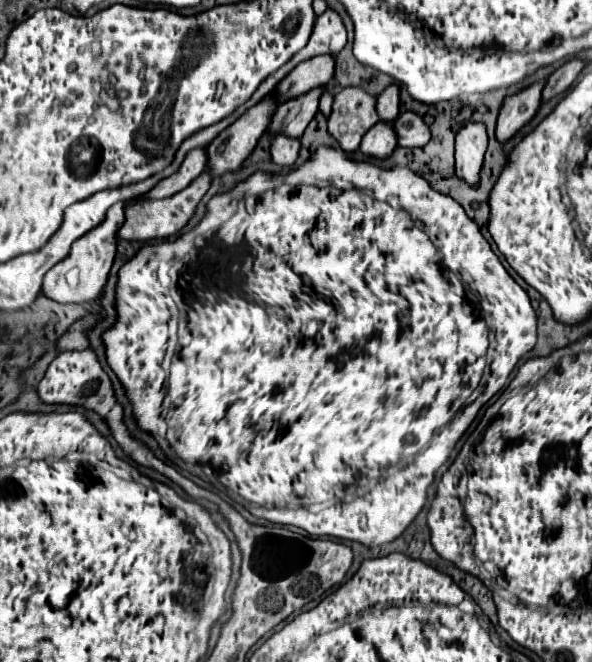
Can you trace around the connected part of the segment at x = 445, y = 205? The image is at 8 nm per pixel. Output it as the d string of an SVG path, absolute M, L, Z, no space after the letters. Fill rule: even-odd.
M323 144L323 146L319 146L319 148L317 148L317 150L315 150L315 152L313 152L313 154L311 154L311 158L309 158L309 160L307 160L307 162L305 162L305 164L301 164L301 166L299 166L299 168L293 168L293 170L291 170L291 172L287 172L287 174L281 174L281 176L273 176L273 174L269 174L269 173L266 173L266 172L262 172L262 171L258 171L258 172L256 172L256 173L254 173L254 174L253 174L253 175L251 175L251 176L249 176L249 178L247 178L247 179L246 179L246 180L244 180L244 181L243 181L243 182L241 182L241 183L239 183L239 184L238 184L238 185L236 185L236 186L235 186L235 187L234 187L234 188L231 188L231 190L230 190L230 191L228 191L228 192L226 192L226 193L223 193L223 194L218 194L218 195L215 195L215 196L214 196L214 197L213 197L213 198L212 198L212 199L211 199L211 200L210 200L210 201L209 201L209 203L208 203L208 205L207 205L207 212L206 212L206 214L205 214L205 216L204 216L204 217L203 217L203 219L202 219L202 220L201 220L201 221L200 221L200 222L199 222L199 224L198 224L198 225L196 225L196 226L195 226L195 227L194 227L194 228L193 228L193 229L192 229L192 230L191 230L191 231L189 231L189 232L187 232L187 234L183 234L183 236L179 236L179 238L177 238L177 240L173 240L173 242L161 242L161 244L149 244L149 246L143 246L143 248L141 248L141 250L139 250L139 252L137 252L137 254L135 254L135 256L133 256L133 258L131 258L131 260L127 260L127 262L125 262L125 264L123 264L123 266L121 266L121 270L119 270L119 280L117 280L117 292L115 292L115 310L117 310L117 322L115 322L115 324L113 324L113 326L111 326L111 328L109 328L109 330L107 330L107 334L105 334L105 336L103 336L103 344L105 344L105 350L107 350L107 364L109 364L109 366L111 366L111 370L113 370L113 372L115 372L115 374L117 374L117 378L119 378L119 380L121 380L121 384L123 384L123 386L125 386L125 388L127 388L127 398L129 398L129 402L131 402L131 406L133 406L133 414L135 414L135 420L137 420L137 426L139 426L139 428L141 428L141 430L145 430L145 432L149 432L149 434L151 434L151 436L153 436L153 438L155 438L155 440L157 440L157 442L159 442L159 446L161 446L161 448L165 448L165 446L167 446L167 449L166 449L166 451L165 451L165 453L166 453L166 455L167 455L167 457L168 457L168 459L169 459L169 460L170 460L170 461L171 461L171 462L173 462L173 461L174 461L174 459L175 459L175 457L176 457L176 454L177 454L177 456L179 456L179 458L181 458L181 460L183 460L183 462L195 462L195 464L198 464L198 465L199 465L199 467L198 467L198 468L199 468L199 469L198 469L198 468L197 468L197 474L198 474L198 475L199 475L199 473L198 473L198 471L199 471L199 472L200 472L200 473L201 473L201 475L202 475L202 474L203 474L203 473L204 473L204 475L205 475L205 469L204 469L204 471L203 471L203 467L204 467L204 468L205 468L205 464L207 464L207 466L211 466L211 468L213 468L213 472L215 472L215 474L217 474L217 478L219 478L219 482L221 482L221 484L223 484L223 486L224 486L224 487L225 487L225 488L226 488L226 493L227 493L227 495L228 495L228 496L229 496L229 497L230 497L230 498L231 498L231 499L232 499L232 500L234 500L234 501L236 501L236 502L237 502L237 503L239 503L239 504L240 504L240 505L242 505L242 506L244 506L244 507L245 507L245 508L246 508L246 509L247 509L247 510L248 510L248 511L249 511L249 512L251 512L251 514L253 514L253 516L257 516L257 518L265 518L265 520L269 520L269 522L275 522L275 524L283 524L283 526L297 526L297 528L303 528L303 530L305 530L305 532L307 532L307 534L311 534L311 536L333 536L333 538L341 538L341 540L351 540L351 542L361 542L361 544L365 544L365 546L381 546L381 544L387 544L387 542L393 542L393 540L395 540L395 538L399 538L399 536L401 536L401 534L403 534L403 532L405 532L405 528L407 528L407 526L409 526L409 524L411 524L411 522L413 522L413 520L415 520L415 518L417 518L417 514L419 514L419 512L421 512L421 510L423 510L423 506L425 506L425 502L427 502L427 492L429 492L429 486L431 486L431 484L433 484L433 480L435 480L435 474L437 474L437 470L439 470L439 468L441 468L441 466L443 466L443 464L445 464L445 462L447 462L447 458L449 458L449 454L451 454L451 450L453 450L453 446L455 446L455 444L457 444L457 442L459 442L459 438L461 438L461 436L463 436L463 434L465 434L465 432L467 432L467 428L469 428L469 426L471 426L471 422L473 422L473 420L475 420L475 418L477 418L477 414L479 414L479 410L481 410L481 408L483 408L483 406L485 406L485 404L487 404L487 402L489 402L489 400L491 400L491 398L493 398L493 396L495 396L495 394L497 394L497 392L501 392L501 390L503 390L503 388L505 388L505 386L507 386L507 384L509 384L509 382L510 382L510 380L511 380L511 378L512 378L512 376L513 376L513 375L514 375L514 373L513 373L513 372L515 372L515 368L517 368L517 364L519 364L519 360L521 360L521 358L523 358L523 356L525 356L525 354L527 354L527 352L531 352L531 350L533 350L533 348L535 348L535 344L537 344L537 314L535 314L535 310L533 310L533 306L531 306L531 300L529 300L529 296L527 296L527 292L525 292L525 290L523 290L523 288L521 288L521 286L519 286L519 284L517 284L517 282L515 282L515 280L513 280L513 278L511 278L511 276L509 276L509 272L507 272L507 270L505 270L505 268L503 268L503 264L501 264L501 262L499 262L499 258L497 258L497 256L495 256L495 252L493 252L493 250L491 250L491 246L489 246L489 242L487 242L487 240L485 240L485 238L483 238L483 234L481 234L481 230L479 230L479 226L477 226L477 224L475 224L475 222L473 222L473 220L471 220L471 218L469 218L469 216L467 216L467 214L465 214L465 210L463 210L463 206L461 206L461 204L459 204L459 202L455 202L455 200L453 200L453 198L451 198L451 196L445 196L445 194L441 194L441 192L437 192L437 190L433 190L433 188L431 188L431 184L429 184L429 182L427 182L427 180L425 180L425 178L421 178L421 176L419 176L419 174L415 174L415 172L411 172L411 170L409 170L409 168L405 168L405 166L395 166L395 168L391 168L391 170L385 170L385 168L379 168L379 166L375 166L375 164L371 164L371 162L365 162L365 164L367 164L367 166L359 166L359 168L357 168L357 166L355 166L355 168L353 168L353 162L355 162L355 164L357 164L357 160L351 160L351 158L347 158L347 156L345 156L345 152L343 152L343 150L341 150L341 148L333 148L333 146L325 146L325 144ZM233 220L237 220L237 222L239 222L239 224L237 224L237 226L233 226ZM205 227L211 227L211 232L203 232L203 230L205 230ZM201 232L203 232L203 236L201 236L201 238L203 238L203 240L205 240L205 242L203 242L203 246L201 246L201 248L199 248L199 250L197 250L197 254L195 254L195 258L193 258L193 262L191 262L191 264L185 264L185 272L179 272L179 274L181 274L181 276L183 276L183 284L185 284L185 286L183 286L183 288L187 288L187 292L185 292L185 294L183 294L183 302L185 302L185 308L187 308L187 312L193 312L193 316L195 316L195 318L193 318L193 324L191 324L191 326L181 326L181 330L179 330L179 334L177 334L177 354L175 354L175 356L173 356L173 360L171 360L171 374L169 374L169 384L173 384L173 386L177 386L177 390L187 390L187 392L189 392L189 394L191 394L191 400L193 400L193 402L191 402L191 410L189 410L189 412L195 412L195 414L197 414L197 418L189 418L189 420L187 420L187 418L185 418L185 428L183 428L183 434L181 434L181 436L183 436L183 438L177 438L177 440L171 440L171 438L167 438L167 440L169 440L169 444L167 444L167 440L165 440L165 434L169 434L169 432L167 432L167 422L165 422L165 418L163 418L163 400L165 400L165 372L163 372L163 368L161 368L161 360L163 360L163 354L165 354L165 352L166 352L166 350L167 350L167 346L168 346L168 340L169 340L169 334L168 334L168 322L169 322L169 306L167 306L167 298L169 298L169 282L171 282L171 276L169 276L169 270L171 270L171 266L173 266L173 264L175 264L175 260L179 260L179 258L183 258L183 254L187 254L187 252L189 252L189 250L191 250L191 248L193 248L193 236L197 236L197 234L201 234ZM492 332L497 332L497 334L495 334L495 336L497 336L497 348L495 348L495 358L493 358L493 364L491 364L491 366L493 366L493 374L491 374L491 367L490 367L490 365L488 365L488 366L487 366L487 348L489 348L489 335L490 335L490 334L491 334L491 333L492 333ZM311 504L323 504L323 506L321 506L321 508L315 508L315 512L311 512L311 510L309 510L309 508L307 508L307 506L311 506Z

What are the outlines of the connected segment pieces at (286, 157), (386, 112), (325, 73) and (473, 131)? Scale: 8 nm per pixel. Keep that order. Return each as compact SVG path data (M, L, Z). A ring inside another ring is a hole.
M285 134L271 136L271 158L279 166L293 166L299 156L299 138L289 138Z
M387 86L377 98L377 112L381 120L393 120L399 116L399 86Z
M321 54L317 58L297 64L277 86L277 90L281 90L281 102L305 94L311 88L325 86L333 78L333 70L335 70L335 58L329 54Z
M481 122L465 124L455 138L455 172L467 184L479 182L479 170L483 166L483 154L487 150L489 136Z

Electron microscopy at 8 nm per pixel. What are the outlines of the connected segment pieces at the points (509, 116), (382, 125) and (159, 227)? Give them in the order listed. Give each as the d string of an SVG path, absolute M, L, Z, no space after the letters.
M539 80L513 96L505 96L495 130L499 142L509 140L519 128L523 128L535 116L541 104L541 90L545 84L545 80Z
M377 122L361 142L361 152L385 158L397 148L397 134L393 128L393 122Z
M205 168L185 190L181 190L179 194L173 194L171 198L163 198L163 200L133 200L127 204L125 208L125 224L119 230L119 238L123 240L153 240L153 238L167 238L177 234L187 220L193 216L199 200L205 196L205 192L209 190L211 184L211 172Z

